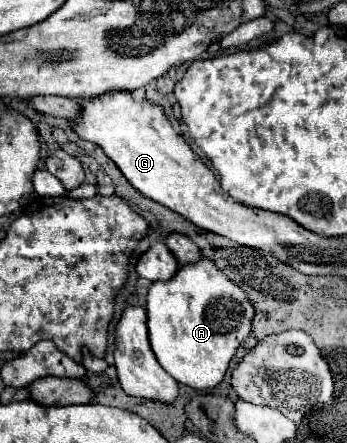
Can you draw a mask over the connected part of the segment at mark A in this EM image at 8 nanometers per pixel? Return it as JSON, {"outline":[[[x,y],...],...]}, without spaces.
{"outline":[[[202,254],[198,262],[180,264],[174,278],[152,282],[146,314],[150,346],[160,366],[180,384],[206,390],[222,382],[228,362],[252,332],[256,310],[248,294],[218,270],[214,258]]]}

